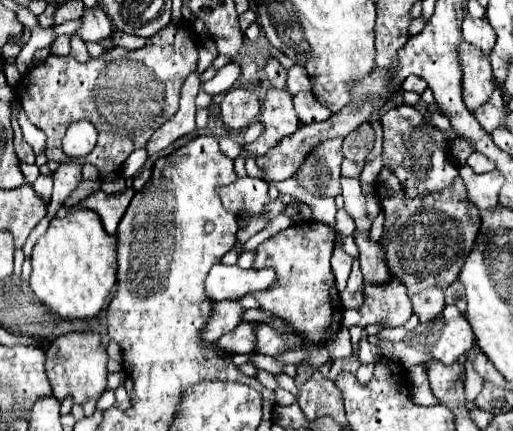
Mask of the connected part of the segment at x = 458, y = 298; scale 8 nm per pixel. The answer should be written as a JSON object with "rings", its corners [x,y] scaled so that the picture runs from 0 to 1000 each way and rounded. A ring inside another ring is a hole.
{"rings":[[[887,652],[871,675],[867,675],[867,703],[887,708],[899,726],[906,722],[906,675],[895,652]]]}

